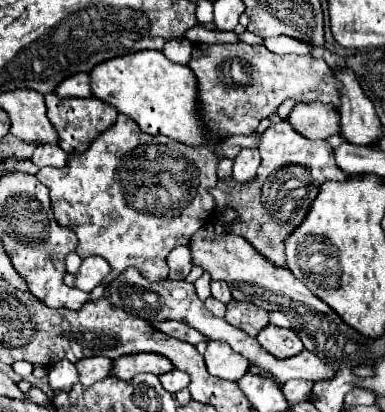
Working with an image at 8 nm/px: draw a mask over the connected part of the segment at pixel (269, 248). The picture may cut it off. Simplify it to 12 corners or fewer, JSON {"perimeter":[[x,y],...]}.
{"perimeter":[[288,122],[258,144],[246,184],[218,180],[226,232],[288,268],[284,240],[304,222],[320,186],[344,182],[334,150]]}

